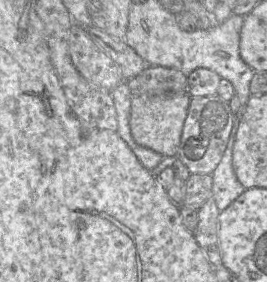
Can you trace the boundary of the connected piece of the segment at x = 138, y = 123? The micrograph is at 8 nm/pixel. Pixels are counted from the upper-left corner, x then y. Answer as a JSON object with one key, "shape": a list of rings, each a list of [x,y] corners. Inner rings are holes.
{"shape":[[[188,92],[142,94],[133,97],[129,121],[133,140],[138,145],[152,149],[164,157],[177,157],[190,100]]]}

